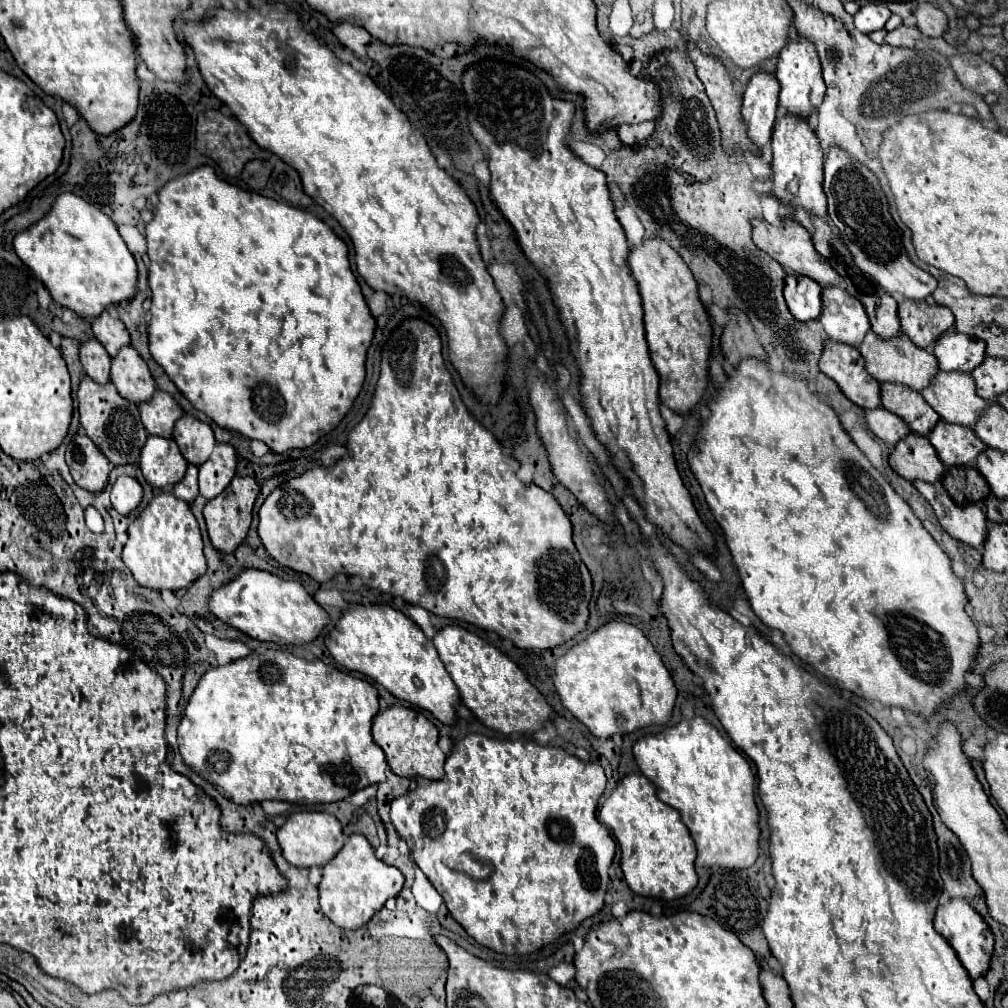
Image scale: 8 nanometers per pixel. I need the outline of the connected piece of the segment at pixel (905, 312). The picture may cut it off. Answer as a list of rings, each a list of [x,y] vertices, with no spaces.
[[[904,300],[898,306],[902,332],[924,350],[930,350],[938,336],[954,326],[954,314],[944,306],[930,306],[926,302]]]

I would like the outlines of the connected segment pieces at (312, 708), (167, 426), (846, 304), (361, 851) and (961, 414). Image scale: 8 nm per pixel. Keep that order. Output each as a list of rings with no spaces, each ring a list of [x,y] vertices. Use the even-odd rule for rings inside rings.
[[[276,652],[272,660],[264,660],[262,656],[244,656],[240,660],[234,660],[226,666],[218,666],[208,670],[196,690],[192,692],[188,706],[184,710],[184,720],[178,726],[178,748],[180,754],[184,758],[184,762],[204,780],[208,780],[216,790],[220,790],[222,794],[226,794],[234,804],[252,804],[252,802],[264,802],[264,800],[286,800],[286,802],[294,802],[294,804],[320,804],[320,802],[336,802],[336,800],[344,800],[350,794],[354,794],[356,790],[362,790],[366,786],[378,784],[386,780],[386,756],[382,752],[382,748],[372,740],[370,734],[370,726],[372,726],[372,718],[374,714],[378,714],[378,692],[374,686],[370,686],[368,682],[354,678],[334,666],[324,664],[322,660],[306,660],[300,656],[294,656],[290,652]]]
[[[156,390],[148,402],[138,404],[138,410],[148,434],[164,438],[170,438],[174,422],[184,414],[176,400],[164,390]]]
[[[824,288],[822,290],[822,316],[820,322],[824,326],[826,336],[832,342],[848,344],[860,348],[864,336],[870,330],[870,322],[862,302],[852,298],[844,288]]]
[[[362,834],[348,836],[342,850],[322,868],[320,890],[320,906],[322,912],[340,928],[356,930],[364,926],[388,898],[398,896],[404,886],[404,876],[398,868],[384,864],[376,858],[374,848]]]
[[[938,372],[922,396],[944,422],[966,428],[974,428],[990,406],[988,400],[976,396],[974,378],[962,372]]]

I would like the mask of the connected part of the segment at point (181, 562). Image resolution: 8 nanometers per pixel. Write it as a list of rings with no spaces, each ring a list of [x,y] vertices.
[[[160,492],[128,526],[128,542],[122,552],[124,564],[140,586],[154,590],[186,588],[206,570],[202,552],[202,536],[190,504],[176,498],[172,492]]]

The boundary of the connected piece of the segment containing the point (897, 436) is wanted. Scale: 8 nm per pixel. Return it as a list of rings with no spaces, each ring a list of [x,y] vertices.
[[[884,408],[866,410],[864,414],[866,414],[866,422],[868,422],[868,428],[872,430],[872,434],[878,436],[888,446],[896,446],[896,442],[904,440],[904,436],[910,434],[908,426],[904,426],[904,422],[898,416],[890,414]]]

